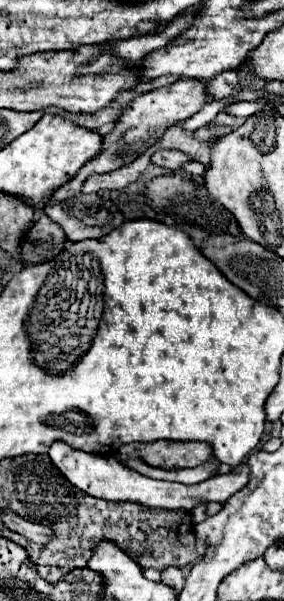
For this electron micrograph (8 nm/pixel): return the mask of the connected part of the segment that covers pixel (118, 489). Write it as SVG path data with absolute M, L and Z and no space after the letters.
M55 442L49 450L51 462L61 470L61 474L79 490L85 494L103 498L103 500L123 500L123 502L137 502L147 508L163 508L163 510L193 510L201 502L225 502L229 496L233 496L237 490L241 490L249 482L249 468L241 464L241 468L229 472L229 474L217 474L209 480L203 480L193 486L185 486L179 482L165 482L165 480L153 480L147 478L121 462L117 462L113 456L105 458L99 454L87 454L81 450L71 448L65 442Z

